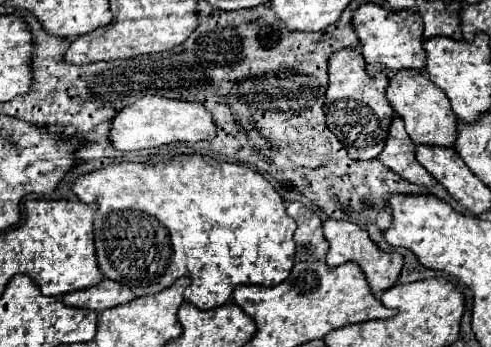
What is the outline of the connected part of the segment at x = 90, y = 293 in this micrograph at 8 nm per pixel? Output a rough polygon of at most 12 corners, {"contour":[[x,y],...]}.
{"contour":[[101,283],[61,297],[69,307],[101,313],[133,301],[127,285]]}

